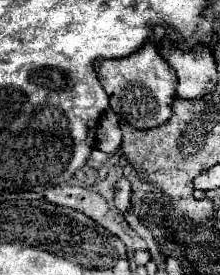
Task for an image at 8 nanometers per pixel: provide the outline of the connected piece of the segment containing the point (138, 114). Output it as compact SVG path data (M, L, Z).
M146 42L140 50L136 50L126 58L94 60L94 70L110 98L110 108L122 120L130 122L130 126L146 130L170 118L172 114L170 102L176 96L176 74L170 68L170 64L160 56L158 48L152 42Z

